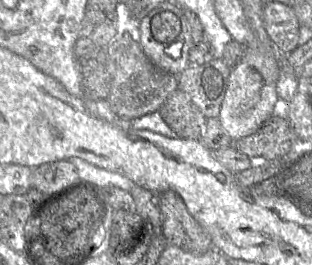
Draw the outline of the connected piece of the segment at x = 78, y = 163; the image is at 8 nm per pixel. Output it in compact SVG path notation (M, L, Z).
M72 157L68 160L76 166L79 174L79 181L87 181L98 188L115 186L131 192L136 185L122 173L100 168L78 157Z

